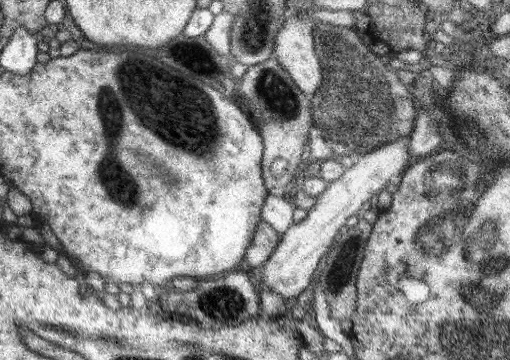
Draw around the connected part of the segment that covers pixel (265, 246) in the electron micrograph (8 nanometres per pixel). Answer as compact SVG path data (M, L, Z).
M260 220L255 227L254 237L243 255L243 261L246 261L253 271L260 269L273 253L279 239L280 237L277 237L277 233L270 225Z

